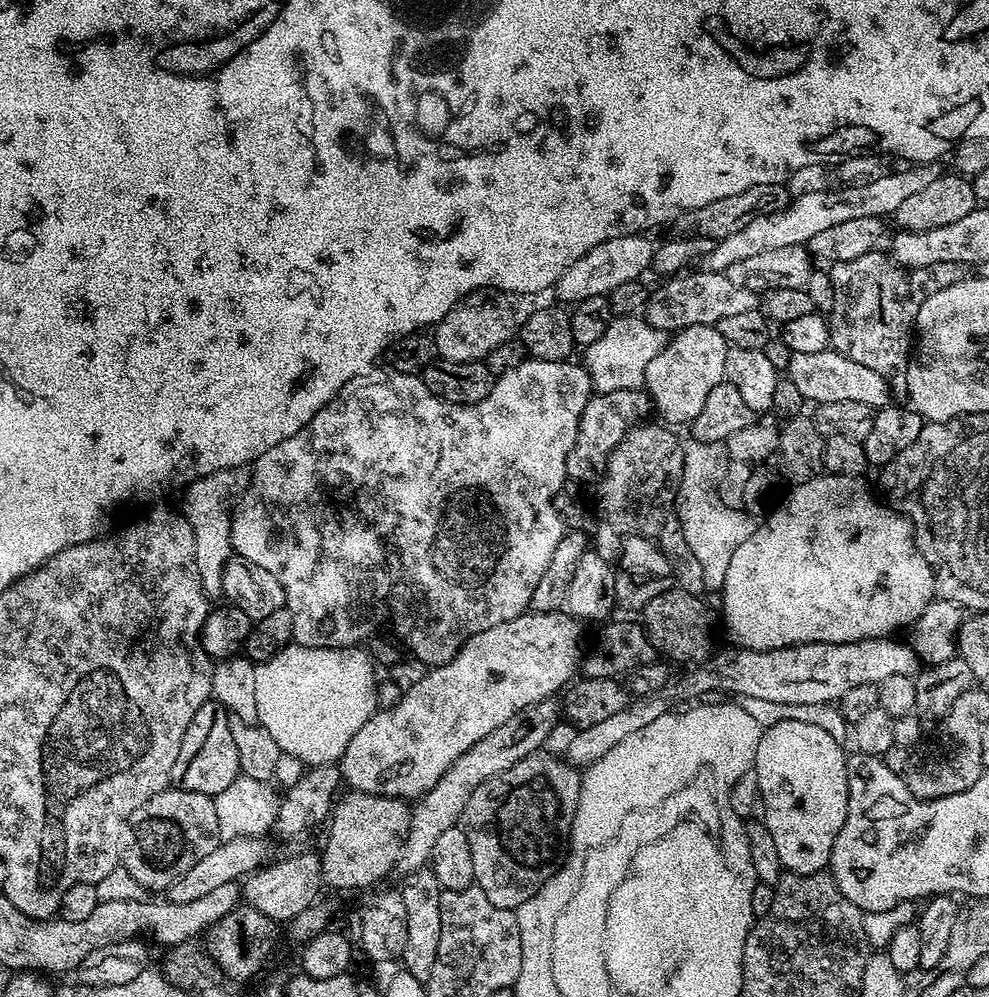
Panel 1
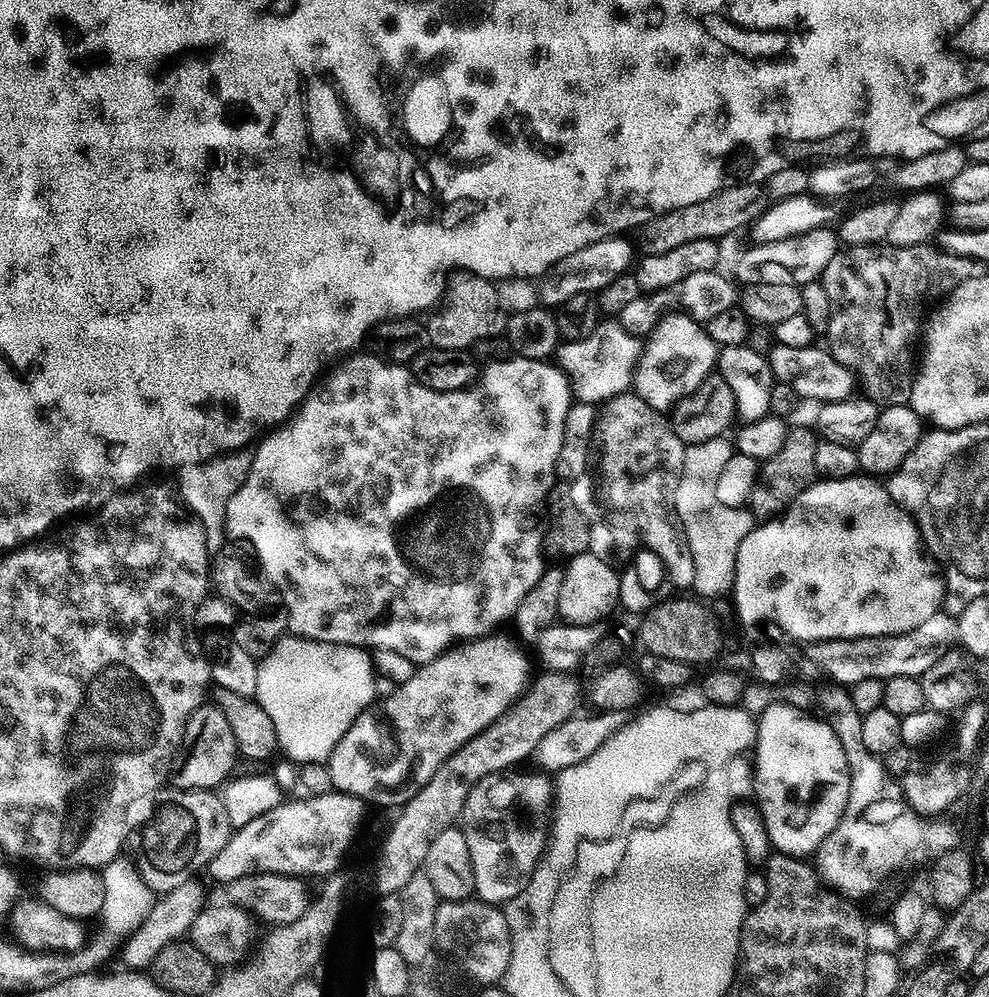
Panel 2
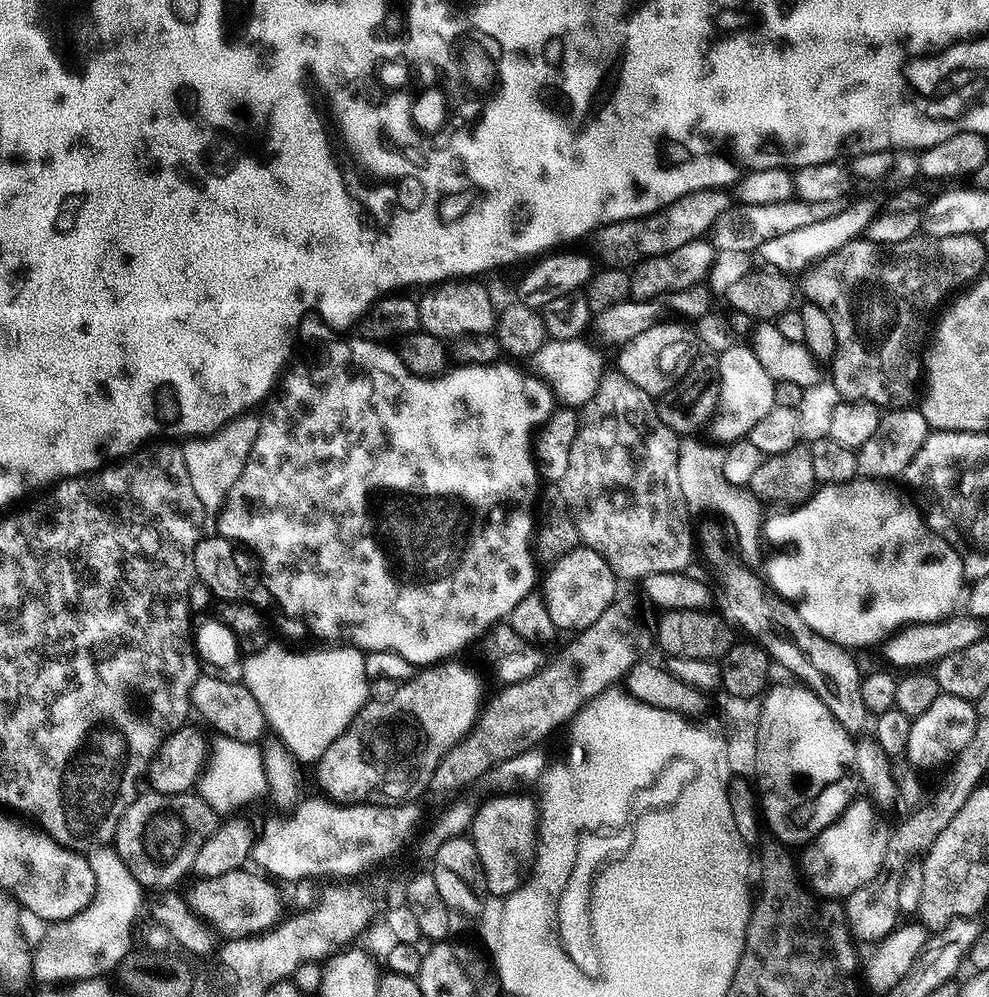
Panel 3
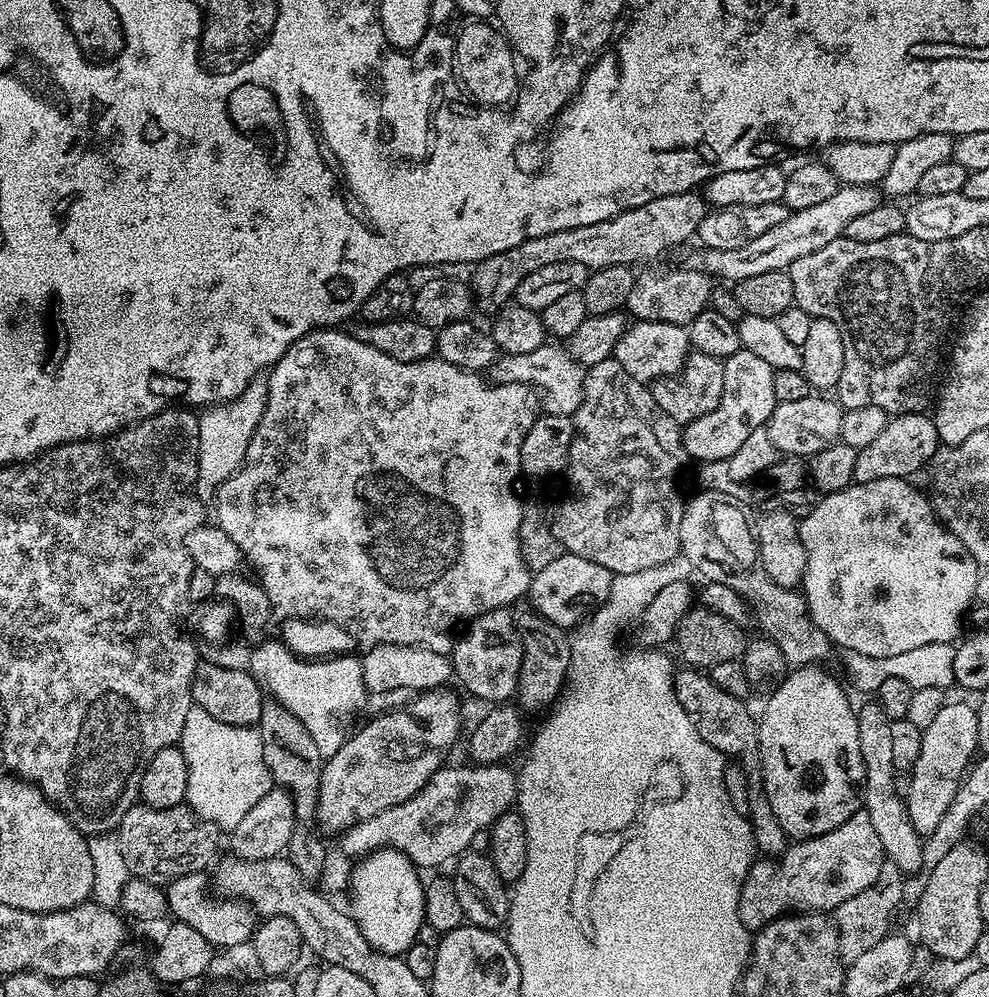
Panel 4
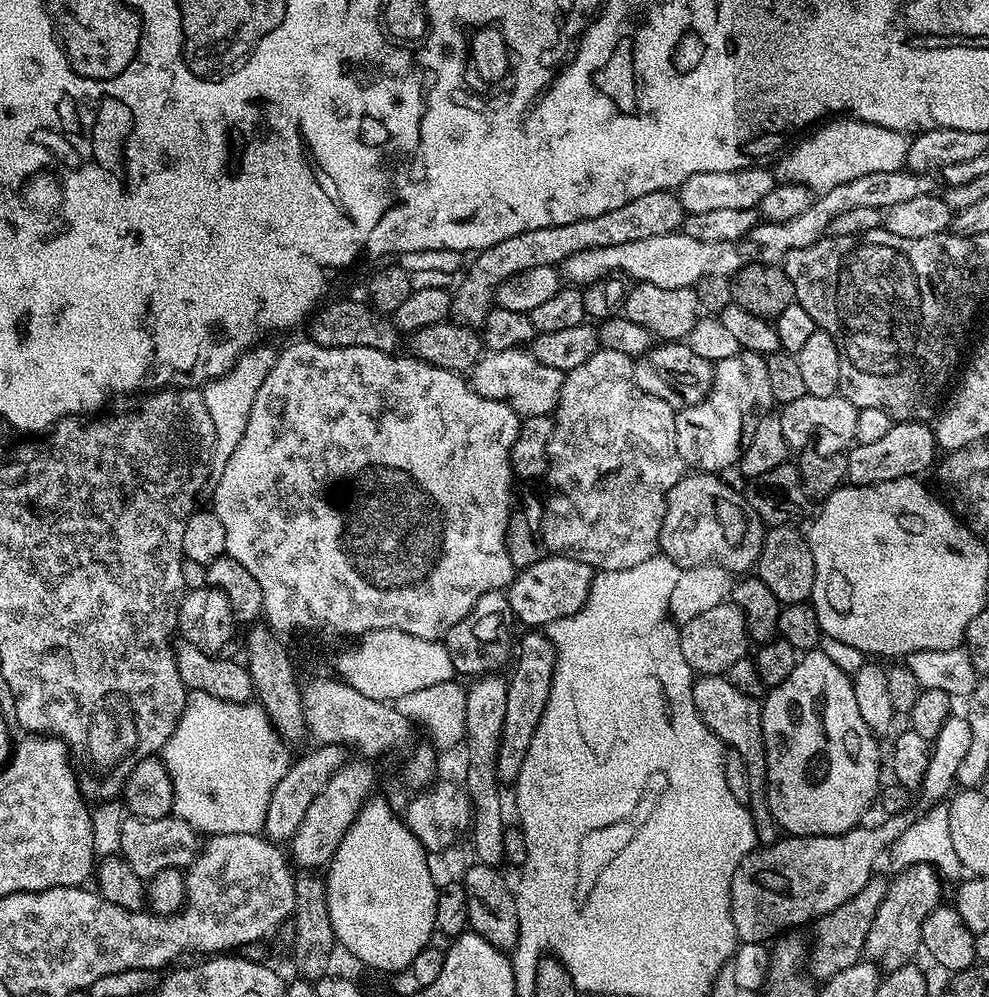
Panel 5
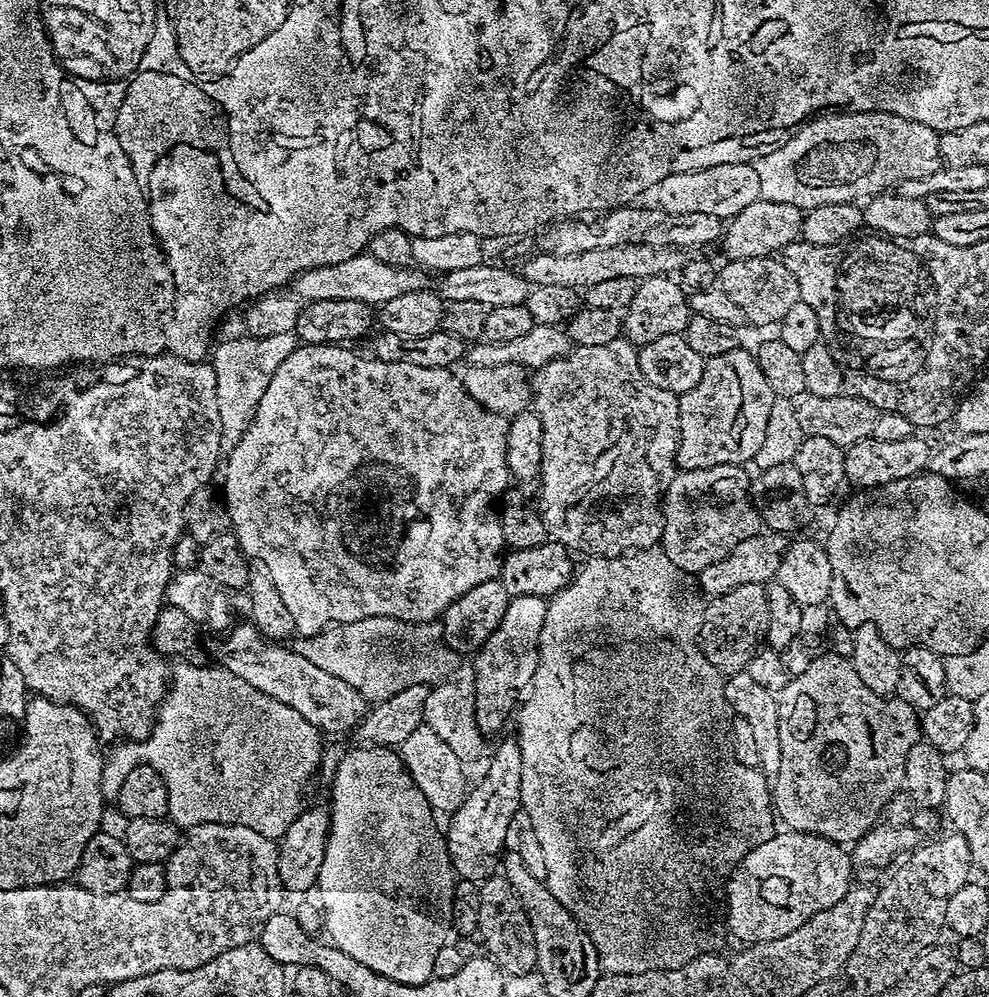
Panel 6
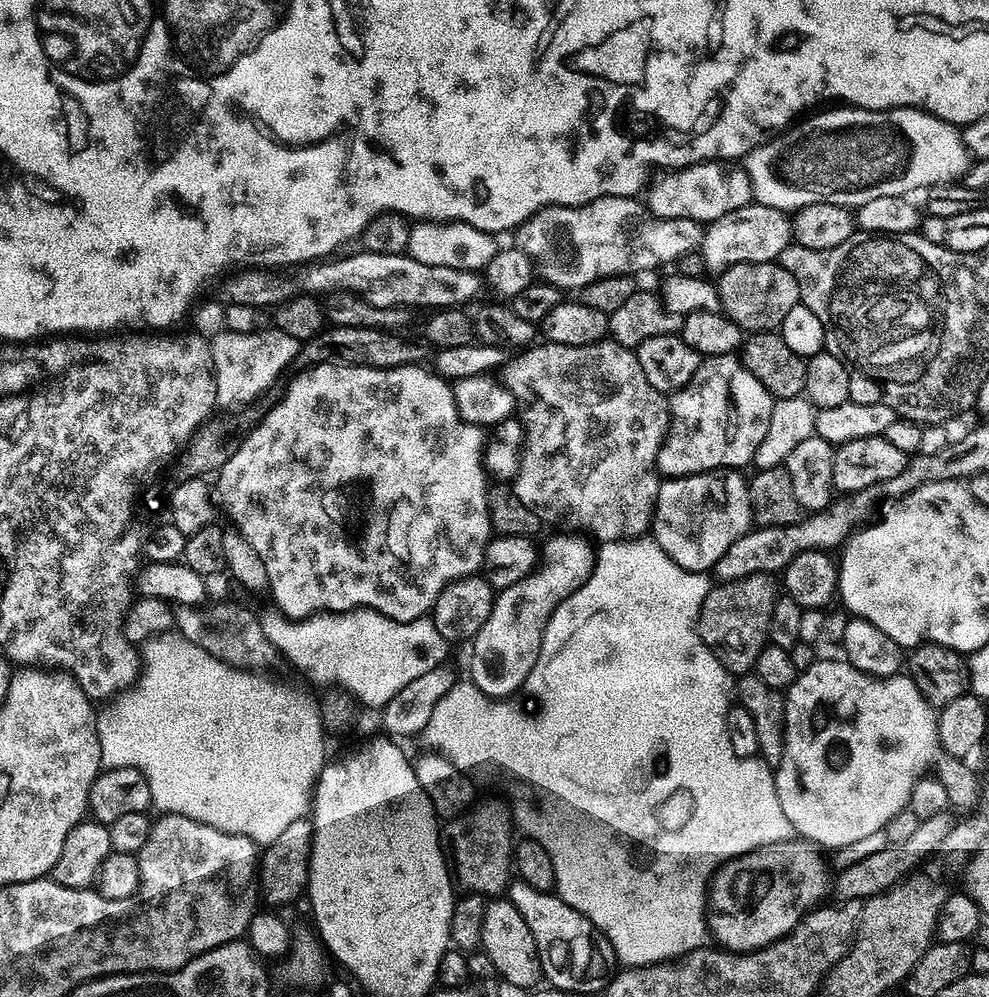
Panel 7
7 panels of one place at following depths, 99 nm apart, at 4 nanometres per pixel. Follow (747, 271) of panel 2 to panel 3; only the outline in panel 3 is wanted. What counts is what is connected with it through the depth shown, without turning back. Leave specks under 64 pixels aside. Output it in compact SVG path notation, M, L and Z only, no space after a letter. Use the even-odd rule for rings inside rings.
M864 196L861 200L856 200L853 204L849 203L838 214L834 214L834 218L825 218L822 222L813 222L811 226L802 226L798 230L790 230L790 234L778 234L774 238L770 238L770 242L762 242L762 246L758 250L758 256L765 260L769 269L785 274L800 274L816 264L817 261L831 254L834 250L838 250L842 246L846 246L846 242L863 237L868 230L868 223L874 219L881 211L882 204L870 197Z

